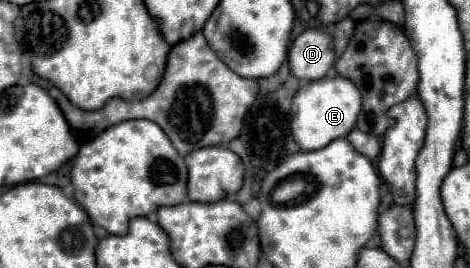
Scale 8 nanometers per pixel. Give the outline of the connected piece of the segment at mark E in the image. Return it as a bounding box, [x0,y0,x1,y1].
[291,76,361,150]

